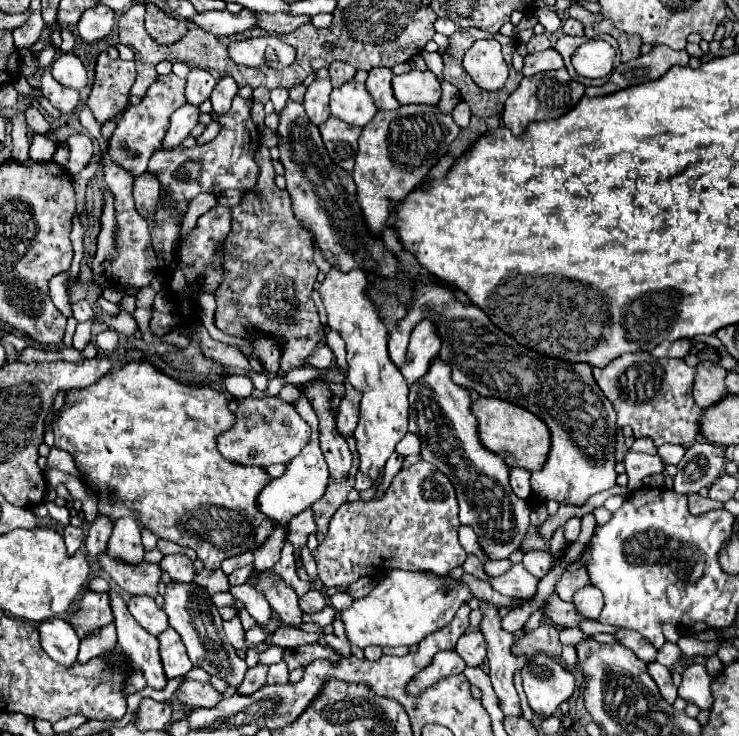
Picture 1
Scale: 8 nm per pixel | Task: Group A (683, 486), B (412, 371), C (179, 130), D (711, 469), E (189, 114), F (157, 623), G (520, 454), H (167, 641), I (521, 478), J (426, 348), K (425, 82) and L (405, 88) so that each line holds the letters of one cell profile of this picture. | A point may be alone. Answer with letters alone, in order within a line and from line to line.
A D
B J
C E
F
G
H
I
K L

